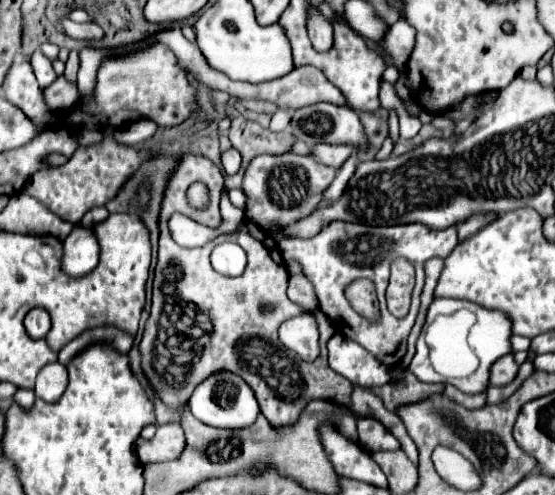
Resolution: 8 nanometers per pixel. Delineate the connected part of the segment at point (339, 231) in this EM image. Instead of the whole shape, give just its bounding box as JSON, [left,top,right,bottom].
[279,220,457,366]

